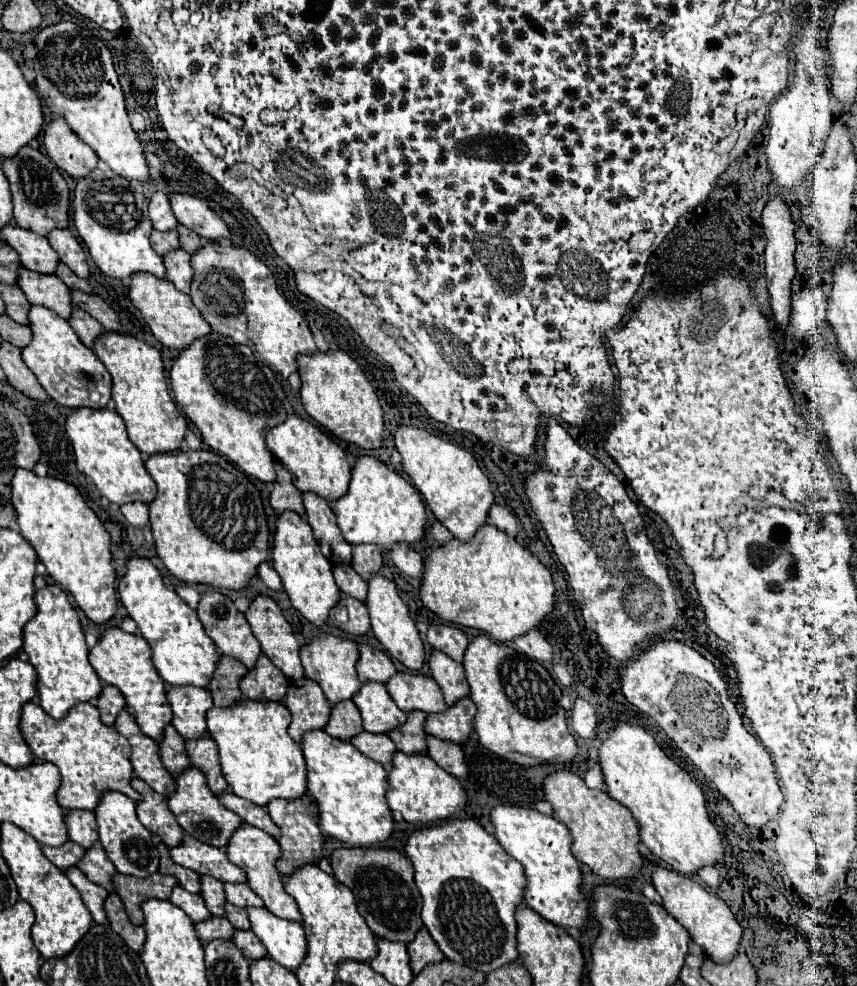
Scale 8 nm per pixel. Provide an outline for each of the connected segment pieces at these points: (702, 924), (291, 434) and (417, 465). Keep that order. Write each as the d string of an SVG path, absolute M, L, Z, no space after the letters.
M655 866L655 868L653 868L653 886L655 886L655 890L661 894L665 910L667 910L675 920L679 920L679 924L683 924L683 926L689 930L693 942L695 942L697 946L701 946L703 952L705 952L707 956L711 956L713 962L725 964L725 962L733 960L733 956L735 956L737 950L739 950L741 938L743 938L743 928L741 928L741 924L735 920L735 916L731 914L729 906L727 906L719 896L709 894L709 892L707 892L699 882L695 882L693 878L683 876L683 874L677 874L677 872L667 870L667 868L661 868L661 866Z
M289 416L281 426L273 428L267 434L267 448L289 470L299 492L313 492L327 502L339 500L347 492L351 480L351 464L347 462L343 448L333 442L325 432L321 432L315 424L297 416Z
M399 426L395 432L395 446L399 450L399 454L403 456L403 468L409 474L413 486L421 492L421 496L425 498L427 506L431 508L431 512L435 514L435 518L461 542L469 542L477 530L481 528L481 524L485 524L487 516L489 516L489 508L493 506L493 490L491 484L487 480L487 476L483 474L483 470L479 468L477 460L463 448L451 444L451 442L443 442L441 438L427 434L425 430L413 428L413 426Z

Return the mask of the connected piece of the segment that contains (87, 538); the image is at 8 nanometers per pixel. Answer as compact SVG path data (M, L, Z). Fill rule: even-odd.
M17 468L15 476L13 476L13 506L17 510L17 526L21 536L35 548L39 560L45 564L47 574L63 586L63 590L67 590L69 594L73 594L77 606L85 612L85 616L95 622L95 624L105 624L109 622L115 612L117 612L117 592L115 592L115 568L111 564L111 536L109 532L103 528L101 520L97 518L97 514L87 506L87 502L83 500L81 492L73 486L67 484L59 478L39 478L37 474L33 474L31 470L23 470Z

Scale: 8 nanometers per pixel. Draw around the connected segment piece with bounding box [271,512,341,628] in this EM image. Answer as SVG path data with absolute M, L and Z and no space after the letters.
M285 512L277 518L277 532L271 550L273 568L283 580L283 590L287 592L295 610L299 610L313 626L321 628L329 620L331 608L339 602L341 592L333 580L333 564L321 554L319 544L313 538L311 526L305 518L295 512Z

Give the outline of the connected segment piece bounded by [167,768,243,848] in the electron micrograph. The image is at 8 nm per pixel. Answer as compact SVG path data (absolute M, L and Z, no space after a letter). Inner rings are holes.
M197 768L185 770L175 780L177 780L177 790L175 790L175 794L171 794L167 798L167 802L169 802L169 808L173 810L177 822L181 824L181 828L189 836L197 838L199 842L205 842L205 844L217 846L217 848L227 848L229 836L233 836L233 832L243 824L241 816L237 816L235 812L221 806L219 798L209 790L205 774L199 772Z

